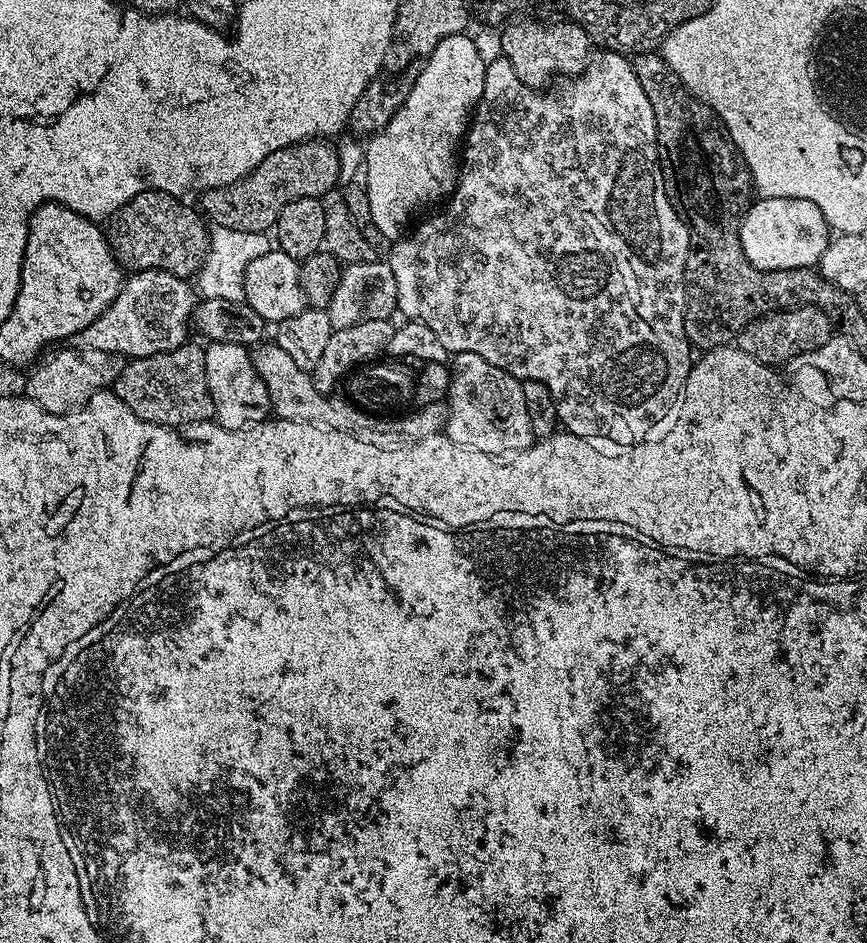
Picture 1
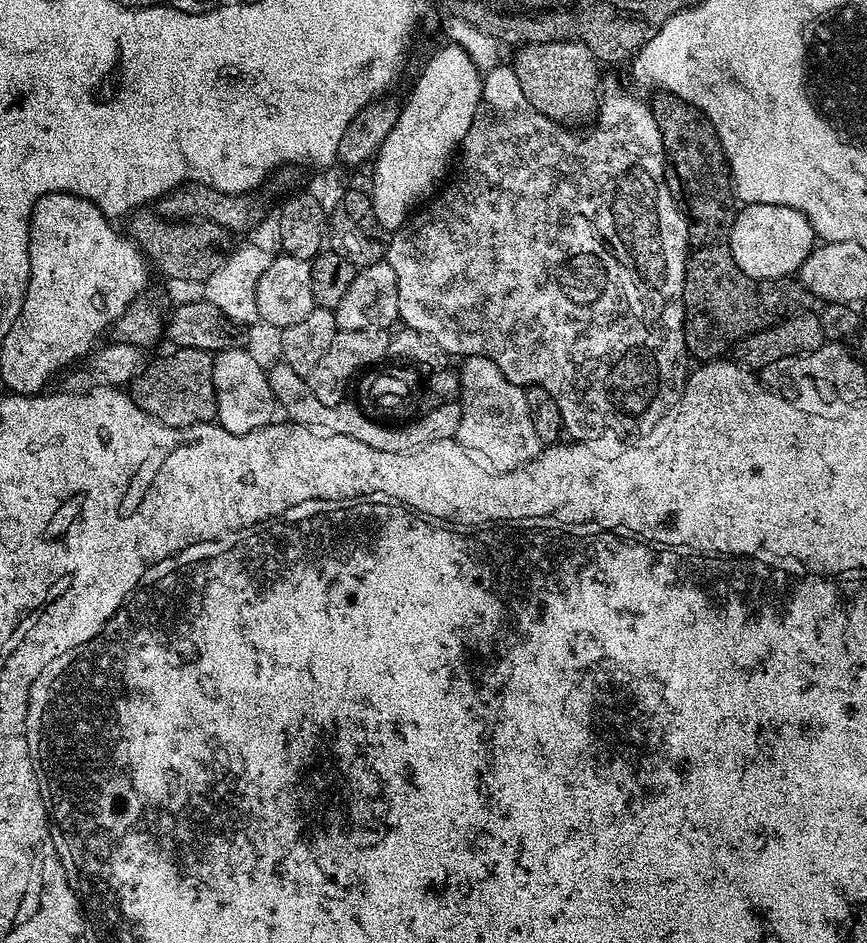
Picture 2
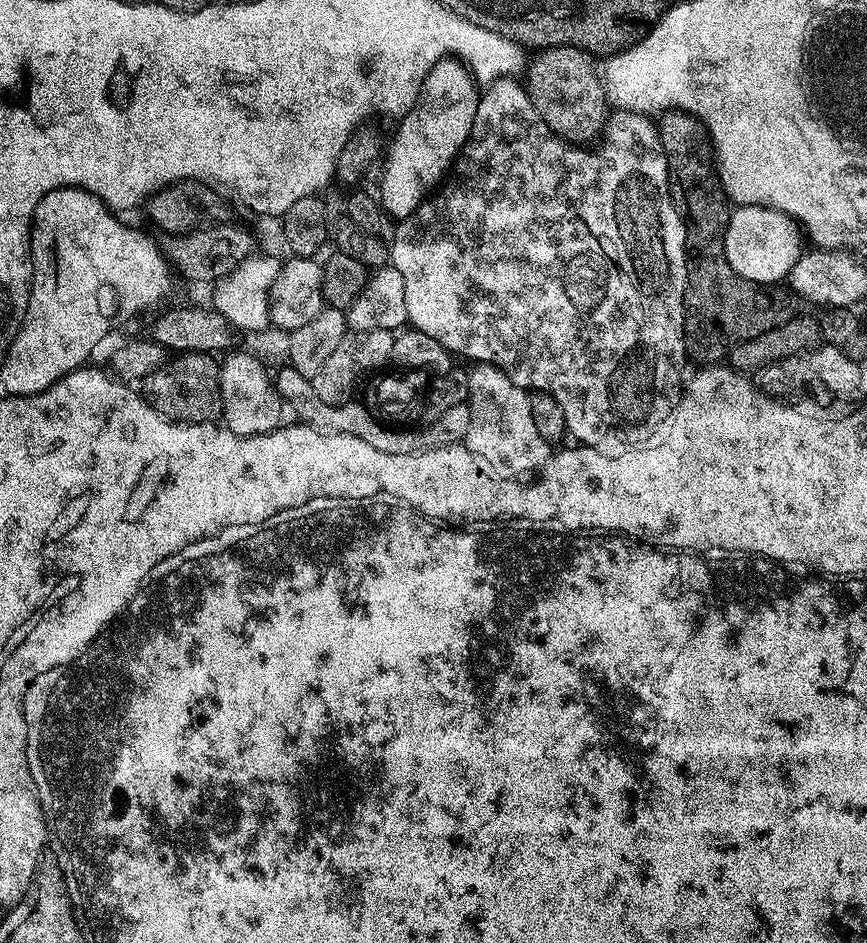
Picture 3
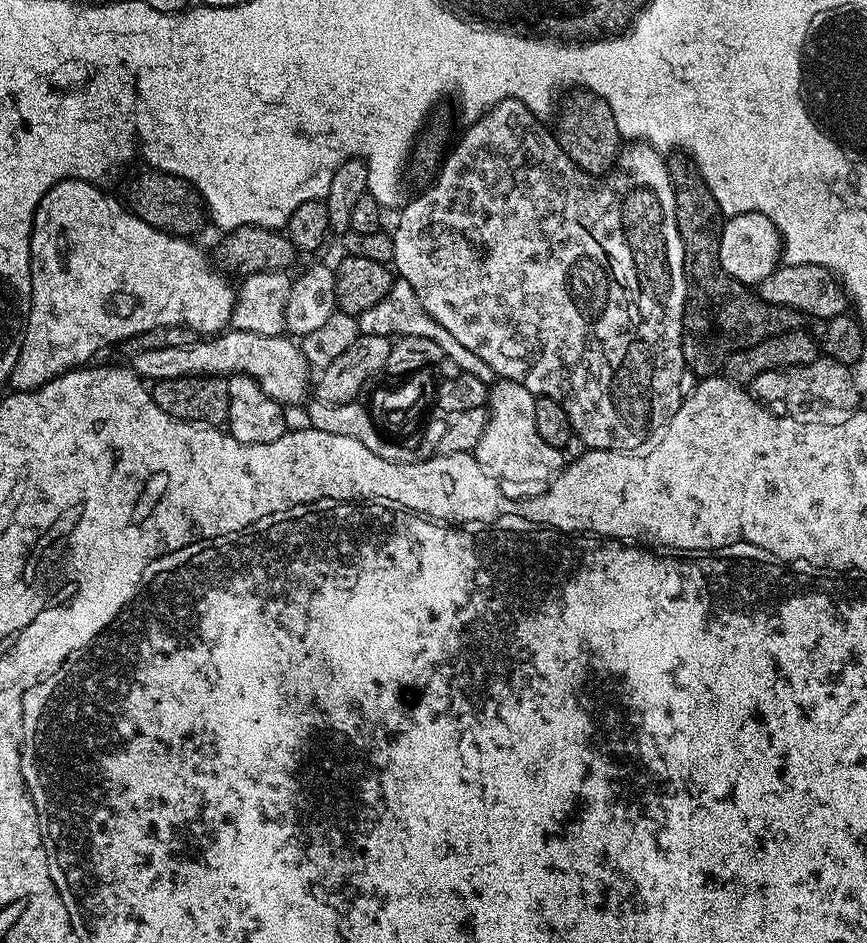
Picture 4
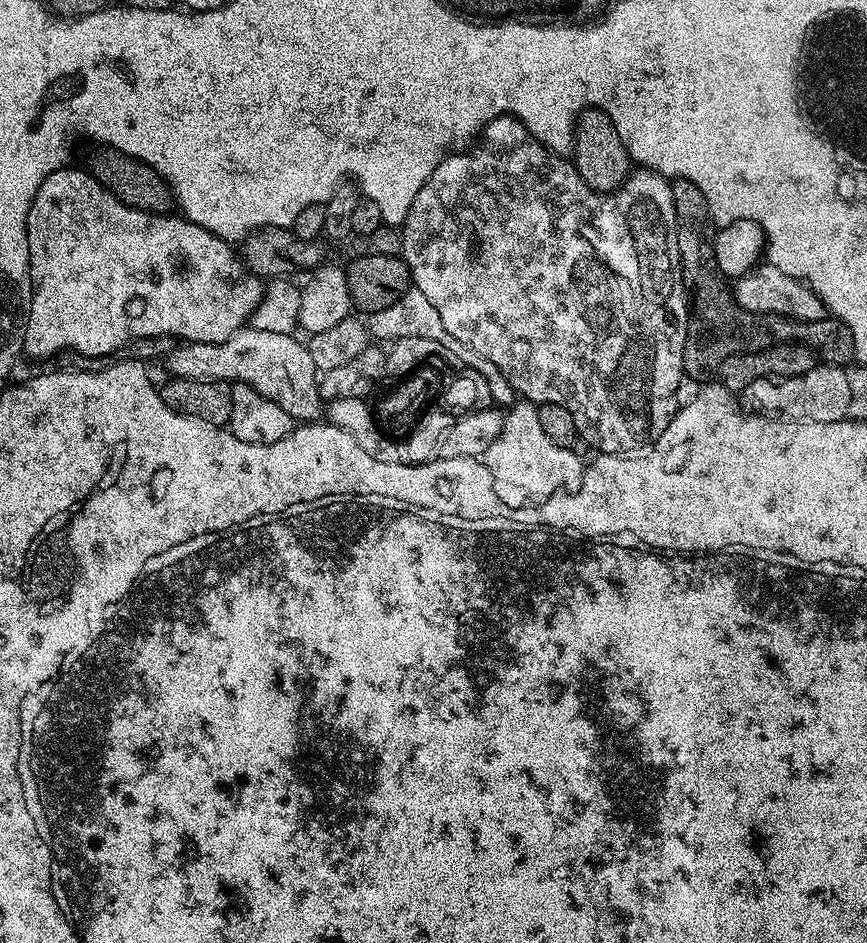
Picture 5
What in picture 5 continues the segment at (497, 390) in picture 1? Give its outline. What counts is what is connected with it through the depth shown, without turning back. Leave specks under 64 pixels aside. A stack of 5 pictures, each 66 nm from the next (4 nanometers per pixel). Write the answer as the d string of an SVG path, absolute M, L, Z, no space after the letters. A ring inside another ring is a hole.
M517 402L507 409L502 434L498 434L498 438L494 438L491 446L484 451L482 459L484 466L490 470L492 491L498 494L498 498L502 502L506 502L508 508L539 506L565 490L579 489L580 481L586 475L586 464L580 461L580 456L576 450L558 446L558 442L552 441L544 433L542 422L538 418L538 407L531 402Z

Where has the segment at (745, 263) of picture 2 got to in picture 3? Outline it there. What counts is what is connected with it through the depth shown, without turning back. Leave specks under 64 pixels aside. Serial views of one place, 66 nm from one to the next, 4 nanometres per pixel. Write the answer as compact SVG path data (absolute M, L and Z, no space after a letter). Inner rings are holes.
M742 204L731 209L724 228L724 253L730 270L761 286L773 286L785 279L802 255L801 231L792 217L761 204Z

